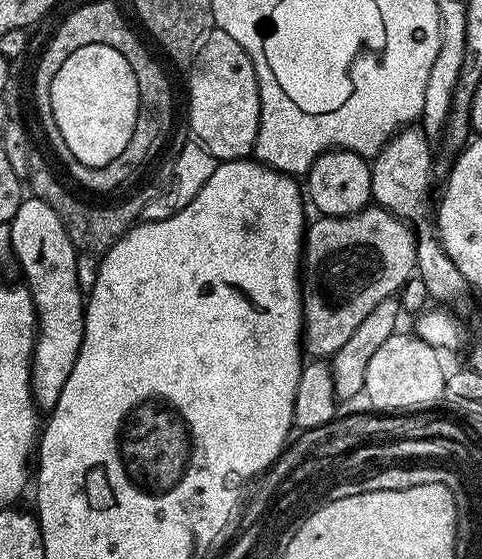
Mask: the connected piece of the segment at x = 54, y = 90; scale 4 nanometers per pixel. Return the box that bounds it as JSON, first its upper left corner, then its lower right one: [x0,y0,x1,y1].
[51,44,140,167]

